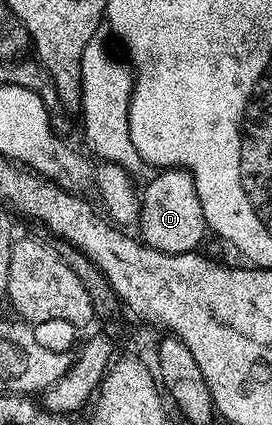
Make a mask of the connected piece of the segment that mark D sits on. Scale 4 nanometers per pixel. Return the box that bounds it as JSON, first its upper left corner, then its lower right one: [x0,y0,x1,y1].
[137,169,208,253]

